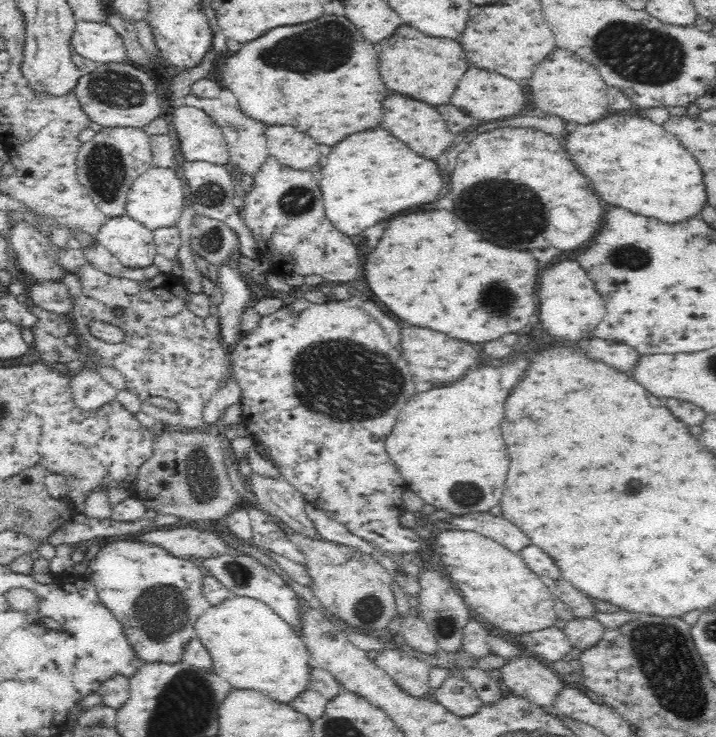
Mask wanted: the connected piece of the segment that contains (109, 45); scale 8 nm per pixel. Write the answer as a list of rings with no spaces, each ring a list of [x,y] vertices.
[[[75,21],[71,45],[78,54],[94,62],[127,61],[124,38],[105,21]]]

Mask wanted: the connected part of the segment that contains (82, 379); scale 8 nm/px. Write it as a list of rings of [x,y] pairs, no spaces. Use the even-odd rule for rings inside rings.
[[[92,366],[70,374],[69,388],[74,405],[86,412],[98,410],[106,402],[112,402],[118,392]]]

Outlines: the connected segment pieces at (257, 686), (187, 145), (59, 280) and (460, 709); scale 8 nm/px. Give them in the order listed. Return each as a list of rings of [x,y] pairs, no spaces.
[[[234,595],[220,604],[210,605],[198,618],[195,634],[210,652],[212,668],[216,670],[216,674],[228,680],[234,688],[262,692],[276,702],[288,704],[298,698],[302,692],[306,692],[310,684],[313,669],[310,665],[311,654],[306,650],[301,635],[296,632],[292,623],[284,620],[284,617],[278,615],[264,601],[249,596]]]
[[[176,102],[170,104],[169,114],[169,119],[177,132],[179,146],[181,147],[180,160],[206,161],[229,166],[232,156],[227,152],[222,128],[207,112],[204,112],[204,109]]]
[[[20,224],[6,233],[12,242],[19,276],[27,283],[63,284],[68,271],[57,263],[52,245],[37,230]]]
[[[449,676],[442,685],[433,690],[431,699],[454,716],[466,718],[478,714],[482,704],[472,687],[455,676]]]

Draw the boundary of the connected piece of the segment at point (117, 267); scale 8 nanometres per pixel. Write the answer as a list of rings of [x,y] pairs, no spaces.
[[[92,246],[92,249],[84,248],[84,254],[87,260],[97,269],[100,269],[106,274],[117,276],[118,278],[147,281],[160,273],[160,269],[154,263],[142,268],[126,266],[124,263],[120,262],[120,259],[98,246]]]

